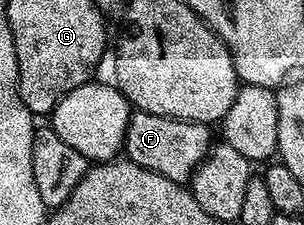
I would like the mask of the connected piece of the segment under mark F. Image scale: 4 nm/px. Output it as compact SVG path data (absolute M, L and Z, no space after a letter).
M134 110L129 117L123 155L143 169L151 169L171 181L185 185L192 180L198 165L209 154L209 131L211 127L207 123L192 123L186 119L172 119Z

